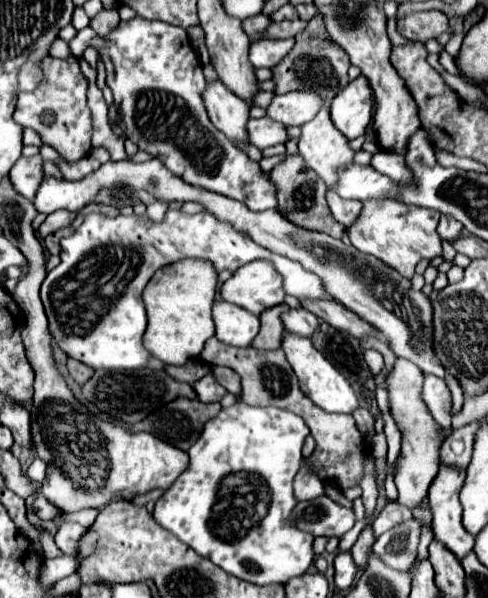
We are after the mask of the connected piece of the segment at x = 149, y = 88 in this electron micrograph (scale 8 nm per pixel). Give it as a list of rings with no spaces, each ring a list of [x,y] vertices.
[[[134,17],[126,23],[122,21],[118,29],[110,33],[110,39],[104,41],[90,27],[86,27],[78,31],[76,37],[68,43],[72,55],[80,57],[84,49],[92,43],[92,39],[96,49],[102,53],[108,73],[108,87],[114,93],[114,101],[118,101],[122,129],[130,141],[134,141],[142,151],[148,151],[150,155],[158,157],[174,175],[182,177],[190,185],[198,185],[208,191],[242,201],[248,205],[250,211],[266,211],[276,207],[276,191],[274,185],[270,183],[270,177],[260,171],[258,163],[250,161],[244,151],[240,151],[232,141],[228,141],[228,137],[222,131],[212,127],[212,121],[208,119],[208,113],[200,97],[206,85],[202,63],[192,49],[186,29],[162,21],[146,21],[142,17]]]

